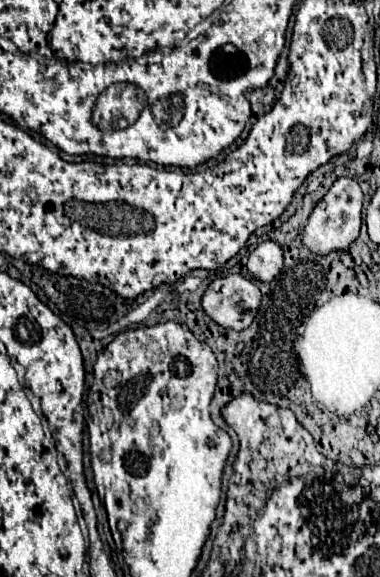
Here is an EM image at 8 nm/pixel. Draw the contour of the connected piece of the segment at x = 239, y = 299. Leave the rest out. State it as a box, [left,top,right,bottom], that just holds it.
[202,274,262,330]

